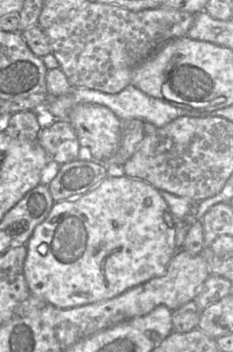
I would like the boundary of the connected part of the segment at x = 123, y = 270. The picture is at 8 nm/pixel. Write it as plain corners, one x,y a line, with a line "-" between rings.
109,170
107,177
93,189
76,198
55,202
46,219
35,227
26,243
27,255
24,261
24,277
30,293
55,307
67,309
112,299
131,288
162,276
165,274
170,260
178,251
176,234
179,229
179,220
172,214
169,205
157,188
142,179
126,176
122,170

